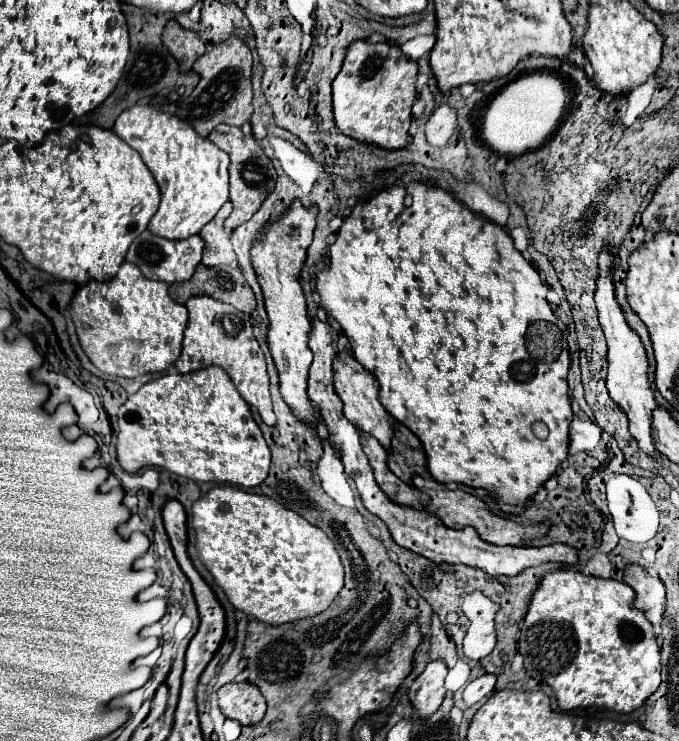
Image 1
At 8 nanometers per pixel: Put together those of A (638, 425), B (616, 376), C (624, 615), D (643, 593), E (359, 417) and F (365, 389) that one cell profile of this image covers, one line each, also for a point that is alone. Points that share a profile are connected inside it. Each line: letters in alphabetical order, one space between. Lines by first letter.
A B
C
D
E F

